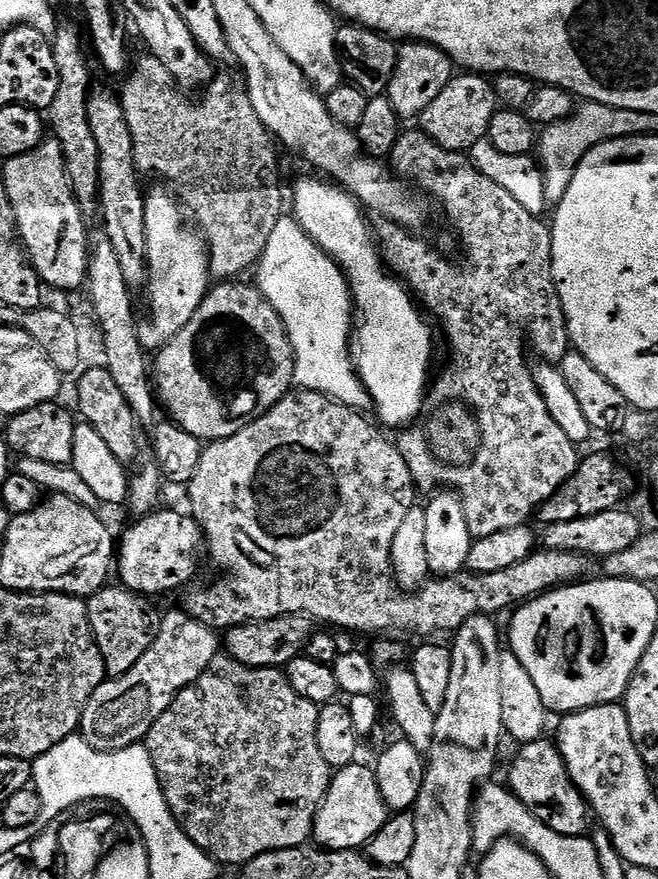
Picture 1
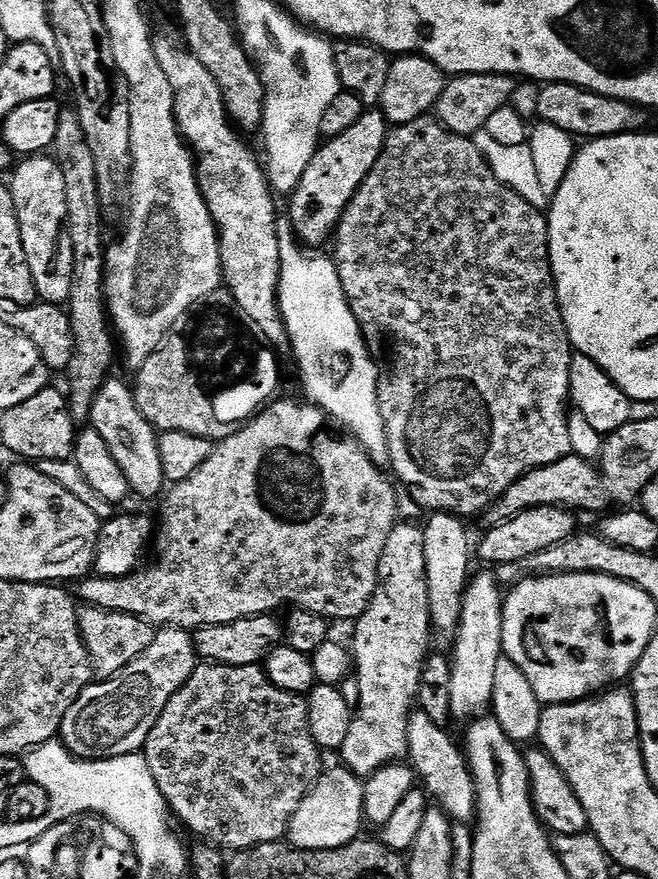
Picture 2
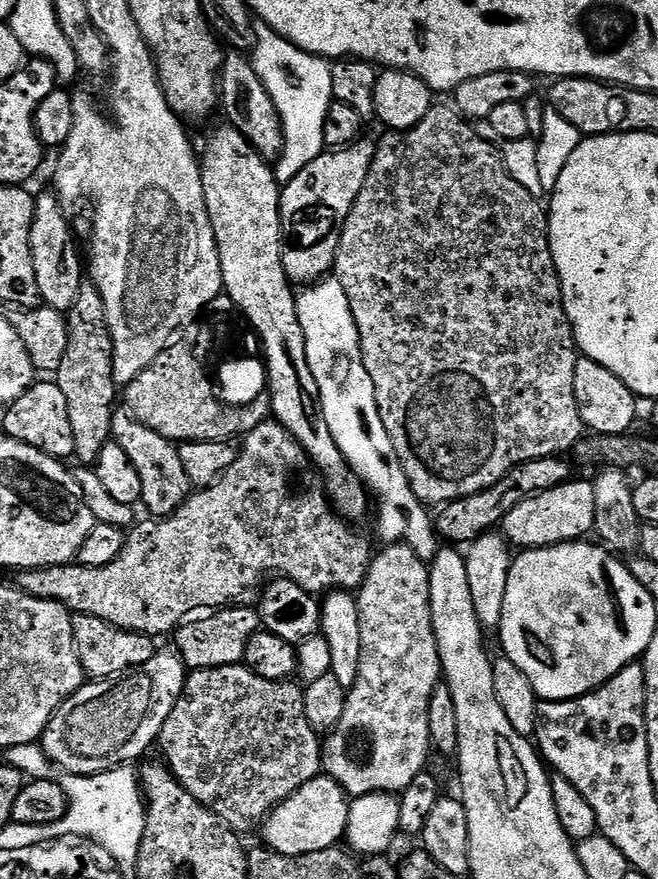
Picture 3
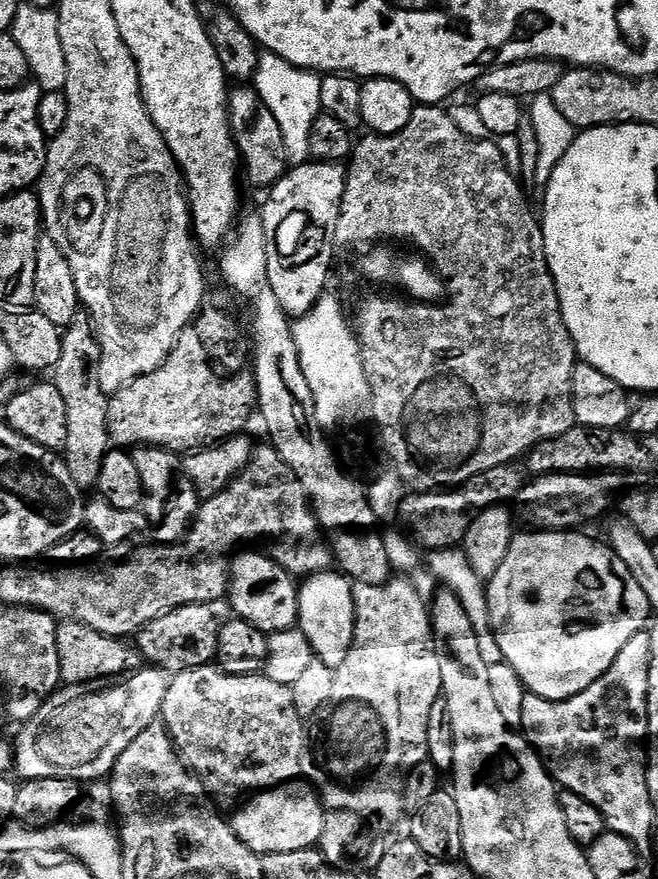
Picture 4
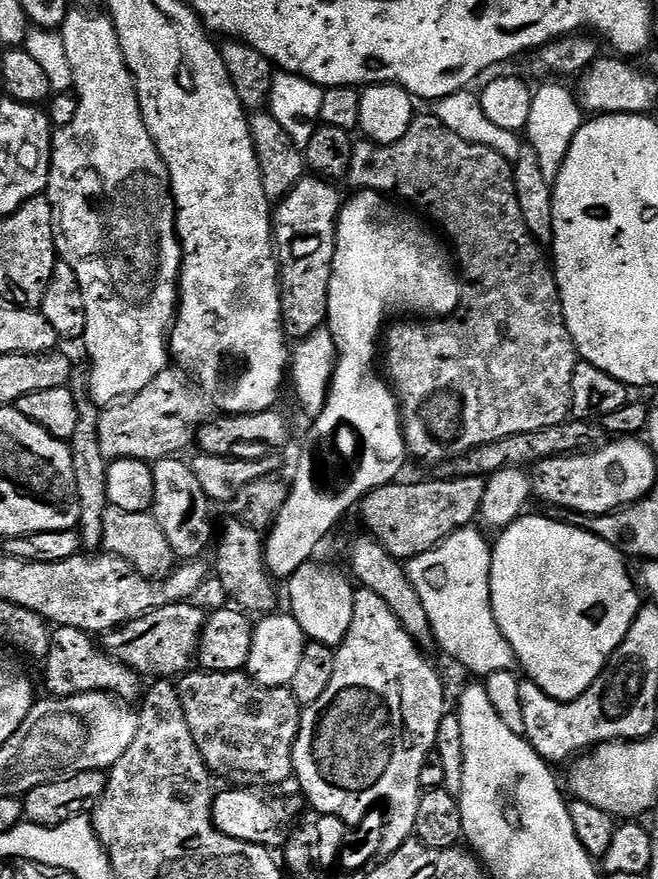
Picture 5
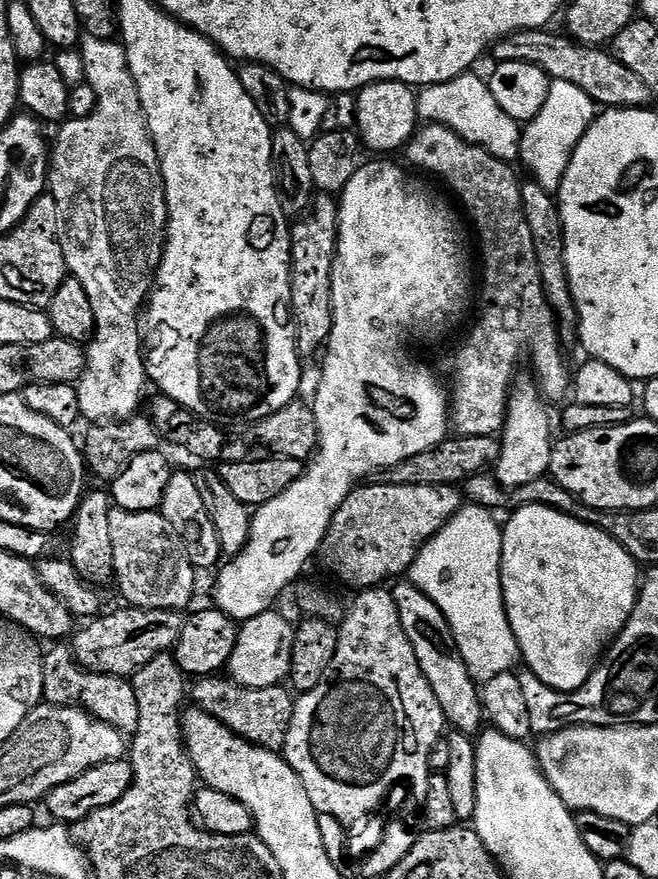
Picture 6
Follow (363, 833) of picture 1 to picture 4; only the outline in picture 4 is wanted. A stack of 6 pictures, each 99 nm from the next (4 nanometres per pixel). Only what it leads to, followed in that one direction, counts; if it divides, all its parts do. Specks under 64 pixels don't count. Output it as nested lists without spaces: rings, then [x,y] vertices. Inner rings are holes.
[[[294,786],[291,788],[279,788],[279,789],[271,789],[266,790],[262,793],[257,793],[254,797],[251,797],[249,800],[251,800],[244,808],[240,809],[233,817],[231,817],[230,823],[232,826],[233,832],[236,834],[236,837],[239,838],[240,841],[242,841],[243,844],[247,846],[251,852],[255,853],[259,856],[265,856],[265,855],[272,855],[274,853],[293,853],[296,850],[304,850],[308,848],[313,848],[316,845],[319,845],[319,842],[321,838],[324,836],[325,832],[325,822],[328,817],[328,810],[325,806],[323,799],[321,798],[321,795],[314,791],[311,787],[308,788],[296,788],[300,786]]]

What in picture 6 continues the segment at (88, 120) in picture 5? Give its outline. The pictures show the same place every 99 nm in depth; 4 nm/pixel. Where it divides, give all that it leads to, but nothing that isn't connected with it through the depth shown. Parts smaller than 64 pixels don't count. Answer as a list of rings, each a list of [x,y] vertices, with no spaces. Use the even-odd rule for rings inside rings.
[[[88,38],[84,45],[78,48],[82,62],[84,63],[84,79],[92,87],[96,95],[96,109],[86,118],[81,120],[69,119],[59,125],[60,133],[56,141],[51,141],[50,155],[47,157],[47,191],[52,192],[52,200],[60,211],[60,252],[64,255],[64,264],[69,268],[71,275],[86,290],[86,298],[92,307],[92,313],[96,316],[94,331],[86,344],[86,356],[92,359],[92,364],[100,372],[108,372],[108,376],[96,372],[91,376],[88,370],[81,371],[80,379],[74,385],[77,396],[79,417],[87,423],[95,424],[107,420],[127,419],[137,413],[136,403],[140,400],[140,391],[146,385],[146,373],[144,370],[144,349],[142,347],[142,328],[140,332],[140,320],[136,317],[136,311],[141,311],[145,303],[144,283],[149,283],[150,268],[148,272],[148,247],[152,244],[152,227],[156,224],[156,204],[158,208],[158,165],[156,163],[156,151],[152,145],[152,139],[148,137],[148,128],[144,125],[144,112],[140,109],[140,99],[136,94],[136,84],[128,73],[128,62],[124,57],[123,47],[112,38]]]

